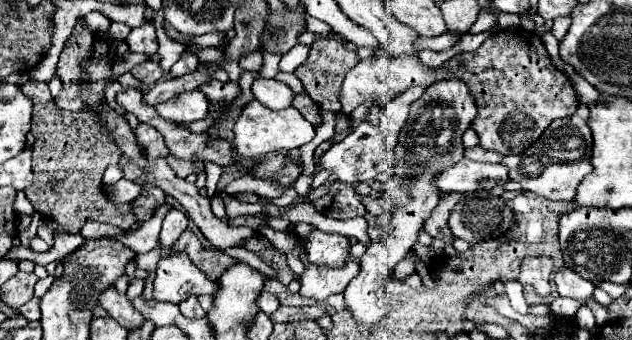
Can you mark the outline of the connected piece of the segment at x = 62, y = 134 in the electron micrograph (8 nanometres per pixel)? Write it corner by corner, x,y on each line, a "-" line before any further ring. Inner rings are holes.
31,81
25,85
25,95
33,101
33,119
31,119
31,133
35,135
35,145
31,149
33,153
33,185
25,189
25,197
33,203
35,211
41,213
43,217
57,221
59,225
65,227
67,233
79,233
81,227
87,221
99,221
99,223
111,223
119,229
129,229
135,223
135,215
127,207
117,207
107,199
105,185
103,185
103,173
109,165
117,165
121,159
119,147
103,135
97,125
93,111
81,111
81,113
69,113
63,109
55,107
55,101
49,93
47,83
41,81

